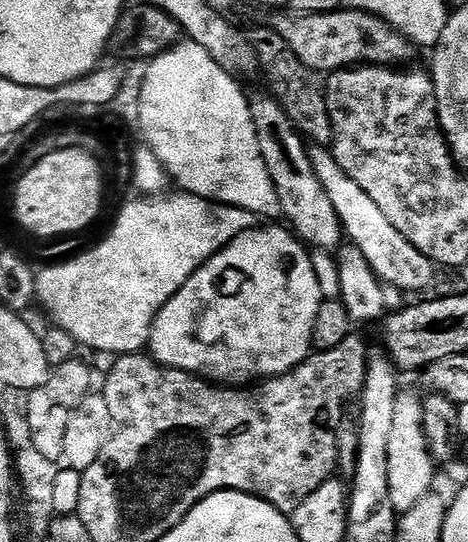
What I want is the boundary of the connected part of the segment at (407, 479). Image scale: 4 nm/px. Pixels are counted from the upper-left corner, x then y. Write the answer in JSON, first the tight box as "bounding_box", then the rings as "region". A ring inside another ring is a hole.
{"bounding_box":[389,393,437,512],"region":[[[400,393],[393,413],[393,430],[389,436],[389,501],[396,512],[413,509],[421,497],[432,494],[437,464],[429,453],[423,428],[423,399]]]}

